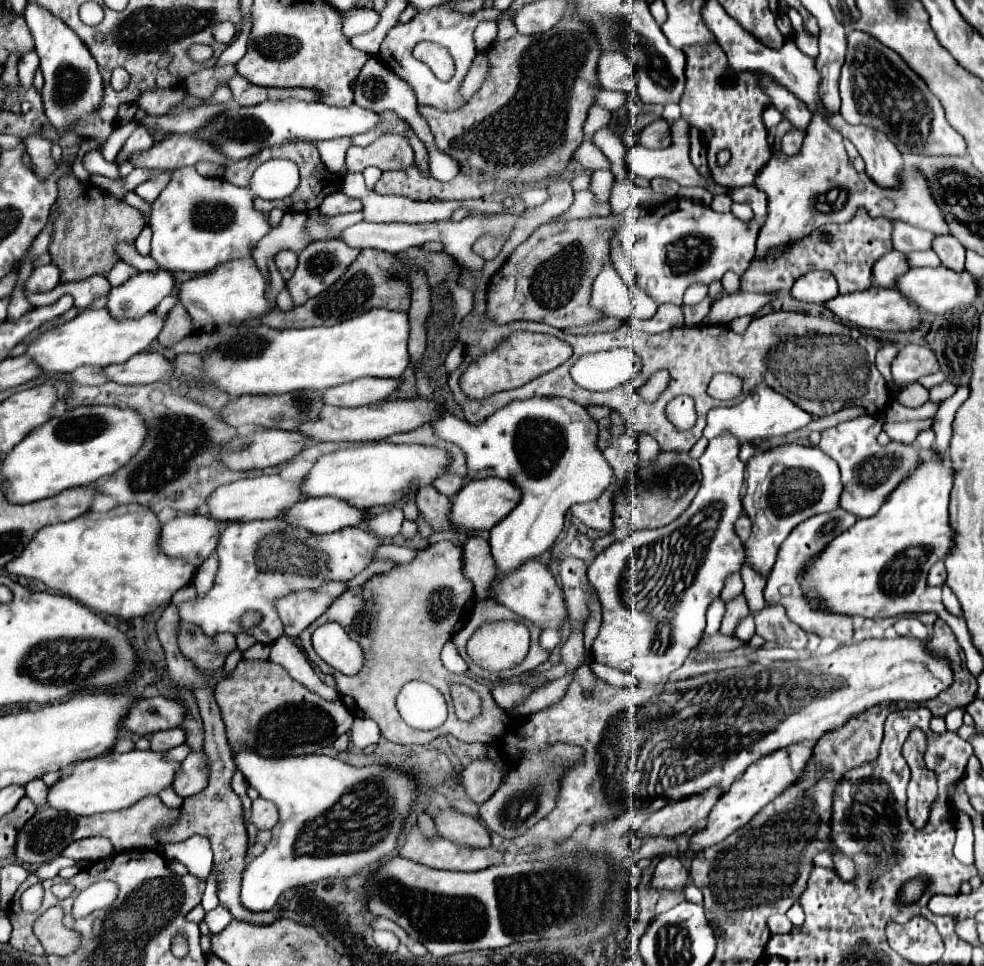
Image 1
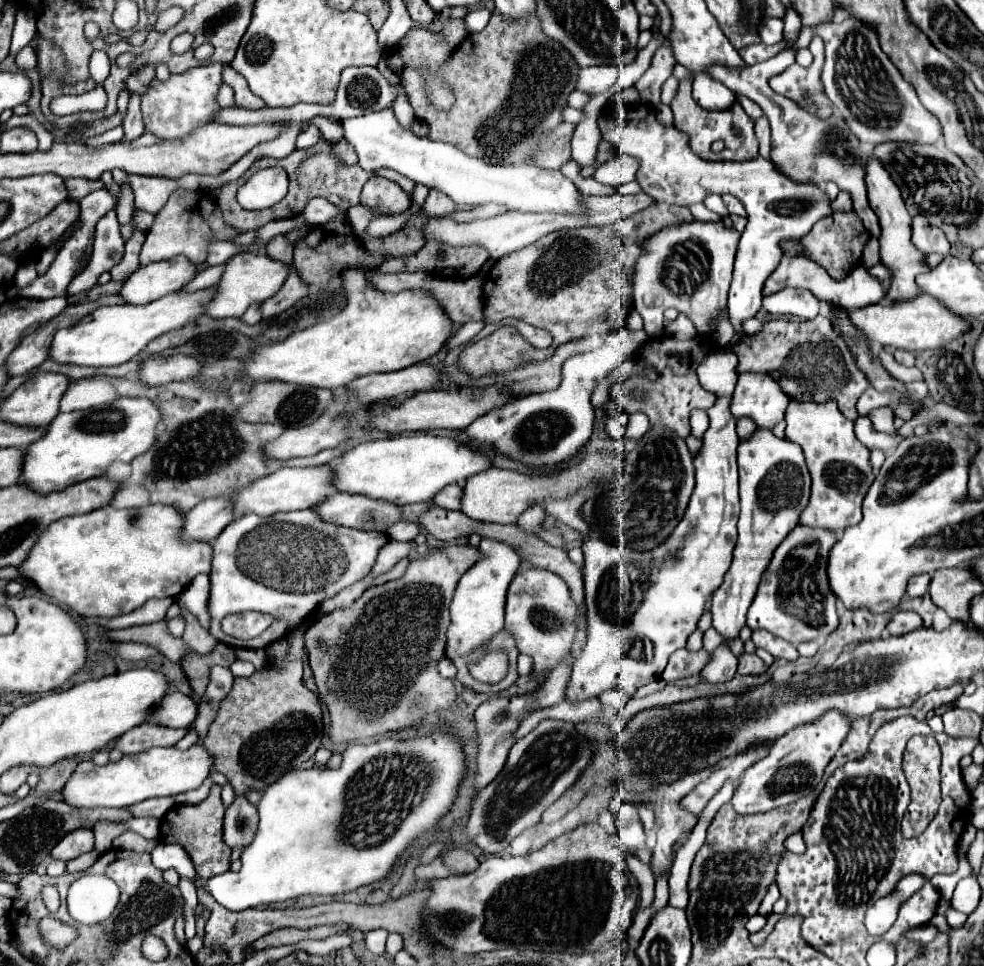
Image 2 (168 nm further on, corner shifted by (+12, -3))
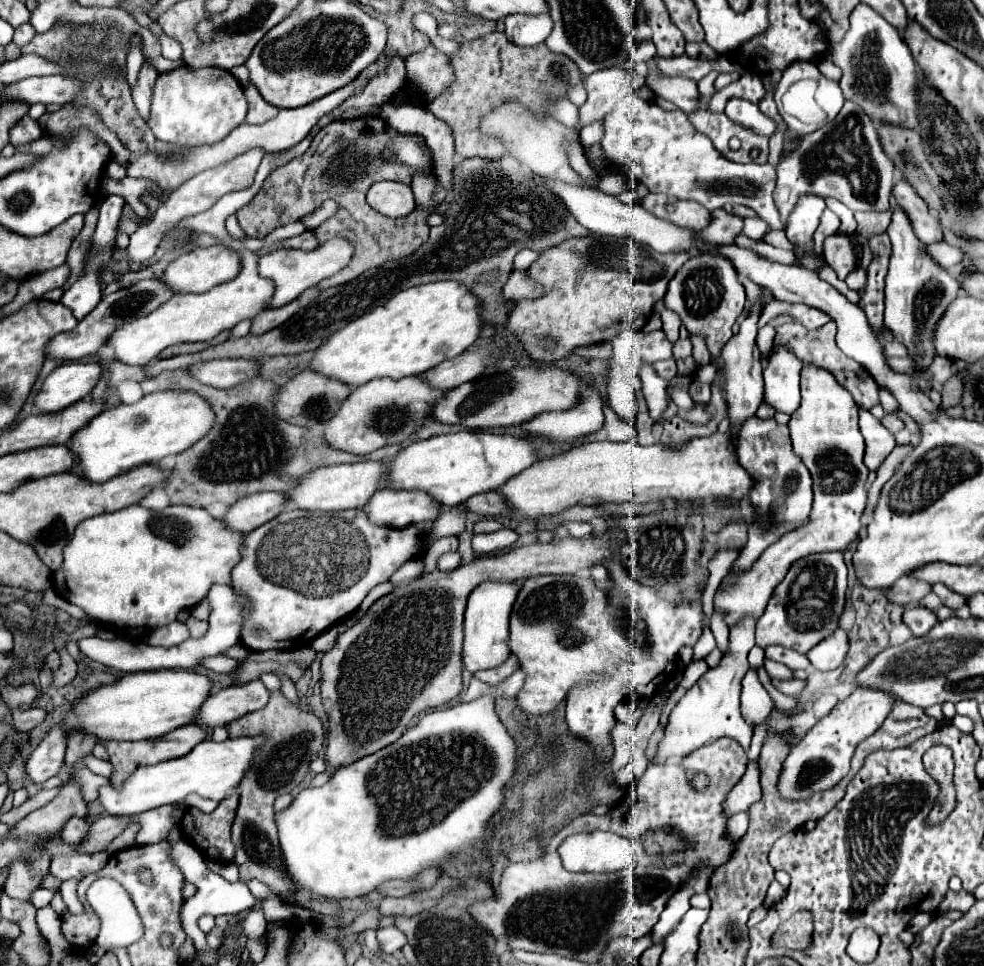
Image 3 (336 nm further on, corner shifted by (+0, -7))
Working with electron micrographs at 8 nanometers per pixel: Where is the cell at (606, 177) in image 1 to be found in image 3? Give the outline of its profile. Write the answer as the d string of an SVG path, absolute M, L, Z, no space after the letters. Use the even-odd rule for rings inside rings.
M596 121L594 125L588 125L586 129L582 129L580 139L582 139L582 145L586 149L592 147L592 145L598 145L598 141L602 139L602 125L600 125L600 121Z

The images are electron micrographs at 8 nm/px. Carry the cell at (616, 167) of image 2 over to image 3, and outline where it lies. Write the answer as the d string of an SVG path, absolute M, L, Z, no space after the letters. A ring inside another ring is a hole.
M610 173L610 175L604 175L600 177L598 181L598 189L602 193L610 193L610 195L620 195L622 189L624 189L624 177L618 175L618 173Z

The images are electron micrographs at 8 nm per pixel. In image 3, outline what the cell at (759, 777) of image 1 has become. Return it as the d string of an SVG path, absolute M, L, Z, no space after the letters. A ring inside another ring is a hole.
M858 687L848 699L840 701L790 751L788 759L784 761L784 771L778 783L780 793L786 799L806 799L816 791L830 789L832 785L836 785L848 773L850 759L854 755L858 741L870 737L882 725L882 721L888 717L896 701L898 699L894 693L872 687Z

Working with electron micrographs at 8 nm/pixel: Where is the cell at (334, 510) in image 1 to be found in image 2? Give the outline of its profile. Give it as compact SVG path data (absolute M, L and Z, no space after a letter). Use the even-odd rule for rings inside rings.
M334 493L314 507L314 511L326 523L364 529L364 531L386 531L388 525L400 521L400 507L388 501L370 501L350 493Z

